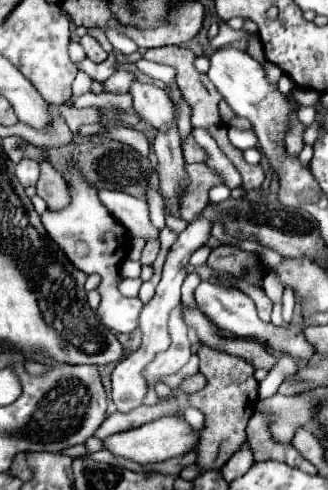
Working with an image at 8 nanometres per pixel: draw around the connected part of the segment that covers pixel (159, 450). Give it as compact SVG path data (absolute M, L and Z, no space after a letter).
M167 417L167 419L157 419L157 421L151 421L151 423L145 423L141 427L129 429L129 431L121 431L121 433L109 435L103 441L103 445L115 457L123 457L123 459L135 461L139 465L149 465L149 463L167 461L171 457L179 457L179 455L187 453L191 447L195 447L197 441L199 441L197 433L191 431L181 417Z

